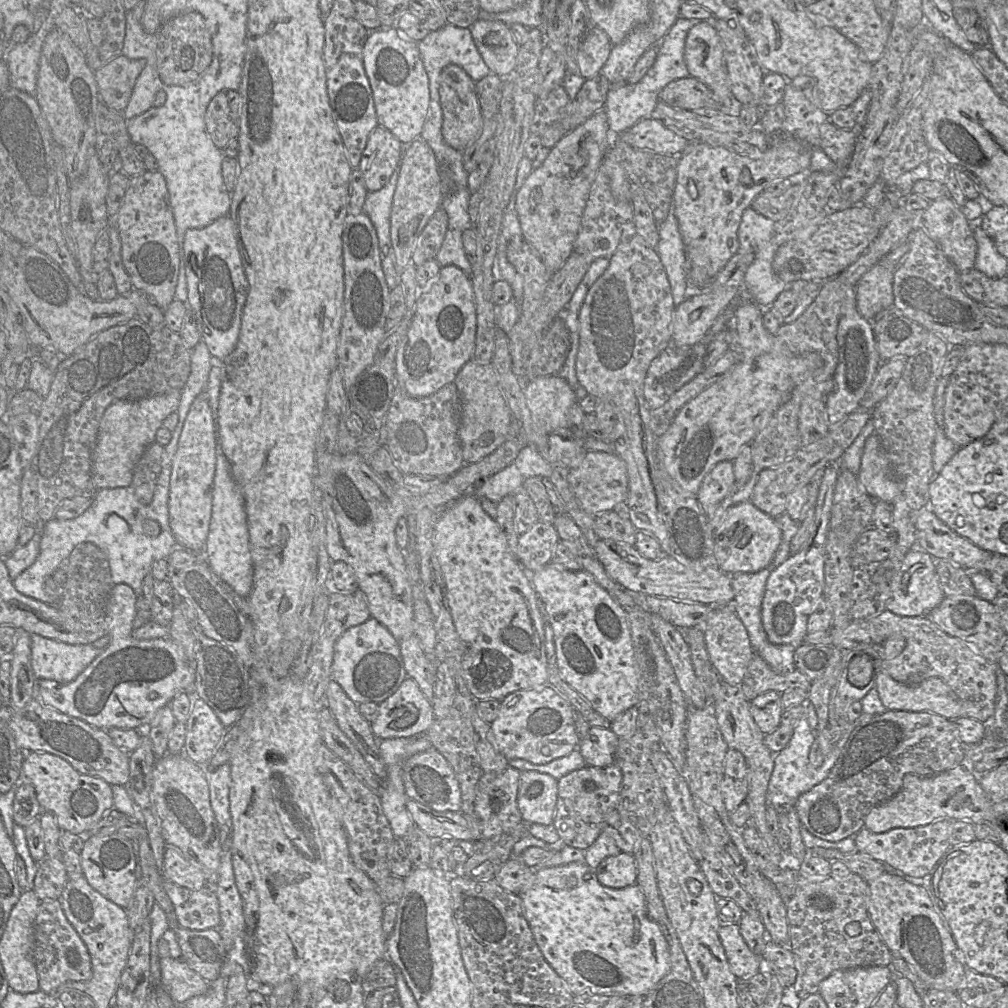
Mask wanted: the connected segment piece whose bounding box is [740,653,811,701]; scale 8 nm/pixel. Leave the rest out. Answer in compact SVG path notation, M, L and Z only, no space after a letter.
M758 654L750 662L746 675L740 685L748 701L768 691L780 694L797 688L809 689L811 681L798 669L788 673L777 673Z

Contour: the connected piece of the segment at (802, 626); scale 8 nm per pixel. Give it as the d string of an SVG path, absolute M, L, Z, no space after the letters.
M836 463L827 465L822 473L816 501L815 520L804 547L775 567L766 583L761 606L762 625L769 642L798 647L804 642L809 616L818 607L825 585L825 552L828 539L835 485L840 468Z

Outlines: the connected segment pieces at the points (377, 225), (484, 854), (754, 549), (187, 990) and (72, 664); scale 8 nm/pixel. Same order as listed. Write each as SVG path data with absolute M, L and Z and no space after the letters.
M412 142L402 143L398 163L387 184L378 191L368 192L362 211L370 218L379 242L381 266L388 288L391 290L401 284L400 274L395 270L394 251L390 238L390 215L396 184L407 148Z
M522 821L513 829L489 840L476 841L474 854L464 864L464 873L475 881L495 879L500 867L512 857L516 842L529 835L530 822Z
M751 500L731 506L714 531L714 555L718 567L727 574L755 573L771 565L781 543L776 519L759 510Z
M164 957L160 959L159 987L178 1004L195 996L205 994L210 982L202 978L183 959Z
M31 634L31 666L36 679L55 680L59 683L73 681L102 651L92 644L72 645L37 634Z

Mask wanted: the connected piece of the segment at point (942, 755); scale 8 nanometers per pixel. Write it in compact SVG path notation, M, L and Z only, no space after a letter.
M887 710L870 720L855 721L856 727L827 778L795 801L793 807L801 825L814 836L830 842L854 837L865 826L870 810L890 800L901 790L906 774L932 776L966 763L965 746L959 740L952 721L932 712L902 710Z

